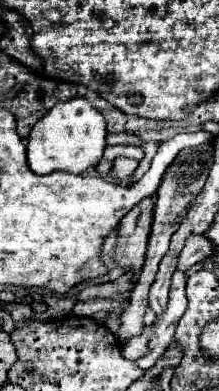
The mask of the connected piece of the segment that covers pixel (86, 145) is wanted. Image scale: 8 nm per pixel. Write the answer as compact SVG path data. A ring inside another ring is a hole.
M70 99L64 103L56 103L30 131L28 137L28 165L36 175L48 175L54 171L64 173L86 173L90 171L102 157L106 143L106 123L104 117L86 101L86 99Z

